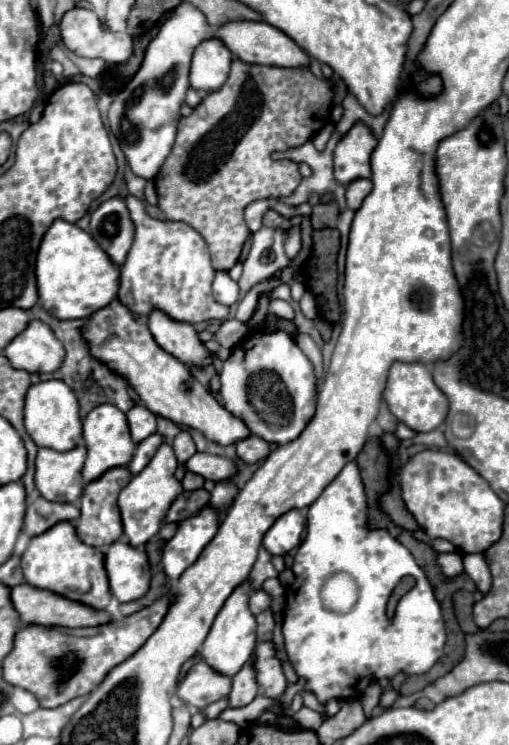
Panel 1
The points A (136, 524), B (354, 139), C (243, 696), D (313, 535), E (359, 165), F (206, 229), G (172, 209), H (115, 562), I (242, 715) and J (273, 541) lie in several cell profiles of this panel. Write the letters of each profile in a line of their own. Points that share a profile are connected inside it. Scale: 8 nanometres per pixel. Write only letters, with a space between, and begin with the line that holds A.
A
B E
C
D
F G
H
I
J

